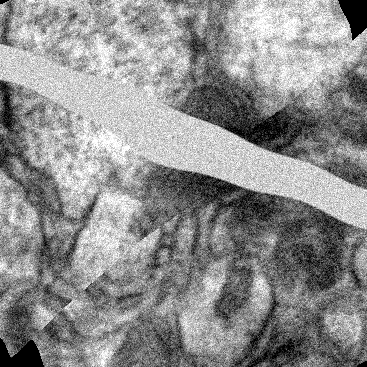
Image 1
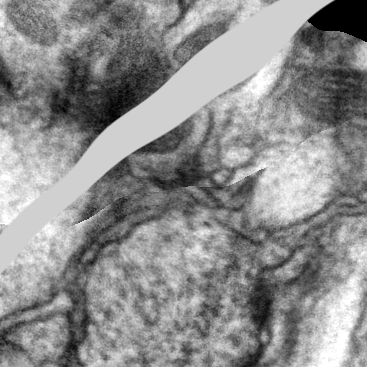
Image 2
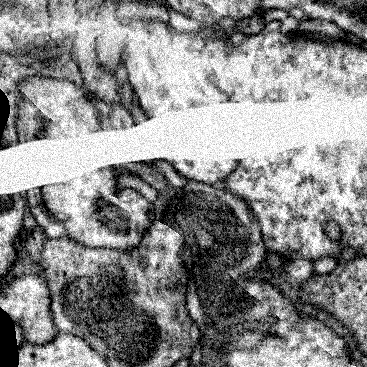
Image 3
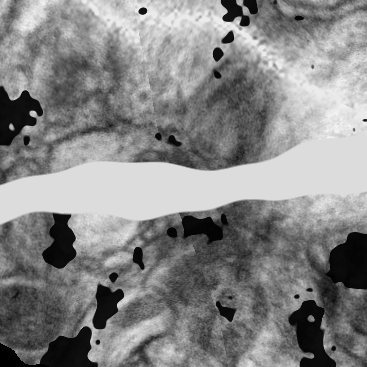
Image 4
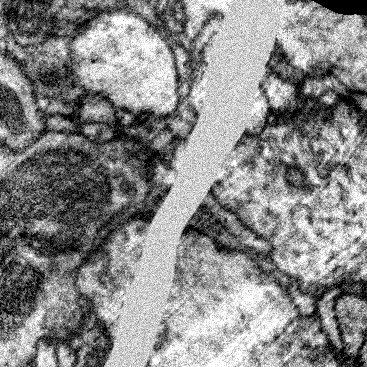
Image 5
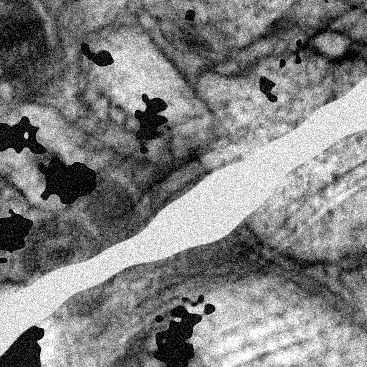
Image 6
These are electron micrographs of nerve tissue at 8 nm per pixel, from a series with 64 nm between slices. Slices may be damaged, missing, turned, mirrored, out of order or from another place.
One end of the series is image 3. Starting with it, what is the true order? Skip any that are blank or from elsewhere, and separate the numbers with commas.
3, 1, 6, 4, 2, 5

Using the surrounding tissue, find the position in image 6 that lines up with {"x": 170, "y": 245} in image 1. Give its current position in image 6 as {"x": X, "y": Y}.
{"x": 124, "y": 125}

